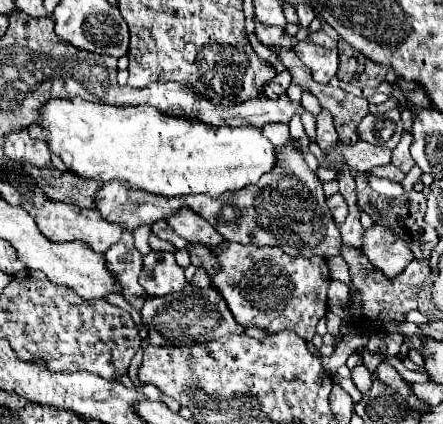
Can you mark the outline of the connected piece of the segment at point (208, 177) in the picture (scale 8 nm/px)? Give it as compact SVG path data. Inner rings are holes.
M81 97L75 99L49 99L39 107L39 119L29 125L31 139L47 141L51 153L63 159L71 173L83 179L97 181L127 181L133 189L147 193L179 197L207 193L219 197L227 191L239 191L259 181L259 177L273 169L275 151L273 145L255 127L211 127L201 121L187 121L181 117L167 117L151 105L139 107L115 107L107 103L91 103Z

